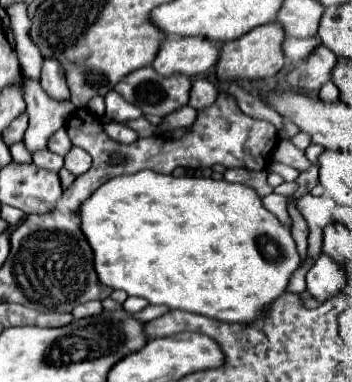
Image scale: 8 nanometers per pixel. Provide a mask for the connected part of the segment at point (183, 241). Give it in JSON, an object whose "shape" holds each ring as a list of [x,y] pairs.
{"shape":[[[141,170],[133,176],[117,176],[103,186],[99,186],[79,208],[81,216],[81,230],[93,250],[93,264],[95,272],[99,276],[99,282],[113,288],[113,290],[125,290],[129,296],[141,296],[149,304],[165,304],[173,310],[187,310],[195,314],[203,314],[215,320],[223,322],[251,322],[263,316],[271,300],[275,300],[279,294],[285,292],[285,286],[289,282],[289,276],[299,268],[299,254],[295,248],[295,240],[291,236],[291,230],[281,226],[281,222],[271,214],[261,198],[255,194],[255,190],[243,186],[243,184],[229,184],[225,180],[213,180],[213,178],[197,178],[197,176],[165,176],[157,174],[153,170]]]}

